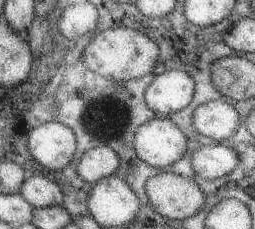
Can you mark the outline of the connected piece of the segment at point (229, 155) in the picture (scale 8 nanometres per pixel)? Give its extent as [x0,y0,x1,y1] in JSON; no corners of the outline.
[191,142,239,180]

